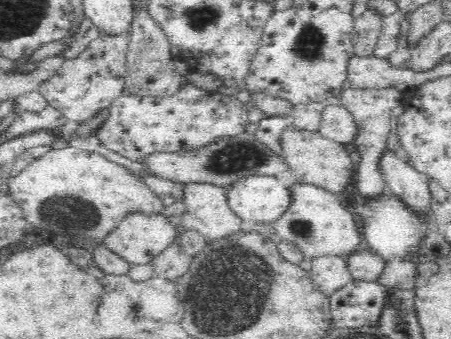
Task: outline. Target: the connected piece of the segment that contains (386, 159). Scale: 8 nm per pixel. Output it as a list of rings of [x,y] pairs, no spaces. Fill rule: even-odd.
[[[386,144],[379,152],[377,172],[384,180],[384,189],[389,193],[399,195],[412,207],[430,208],[430,180],[413,169],[393,144]]]

